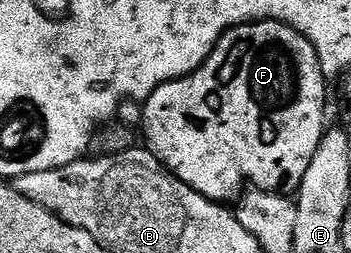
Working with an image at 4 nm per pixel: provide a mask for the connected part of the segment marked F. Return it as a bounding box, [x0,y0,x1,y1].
[143,21,327,203]

